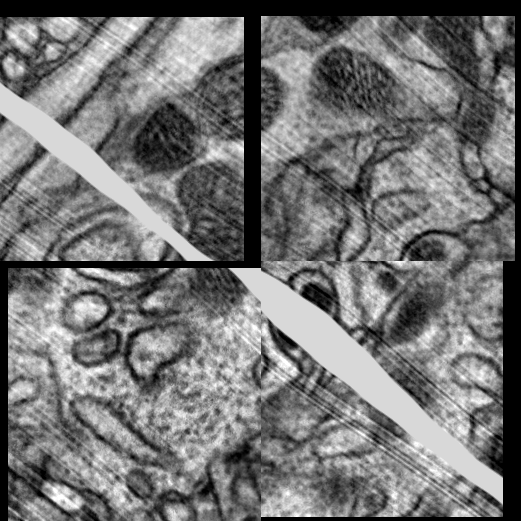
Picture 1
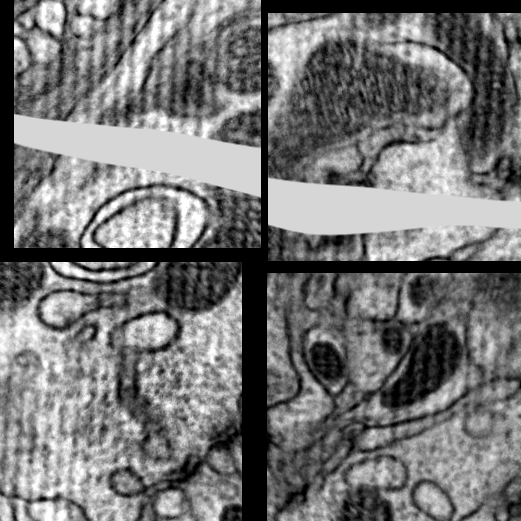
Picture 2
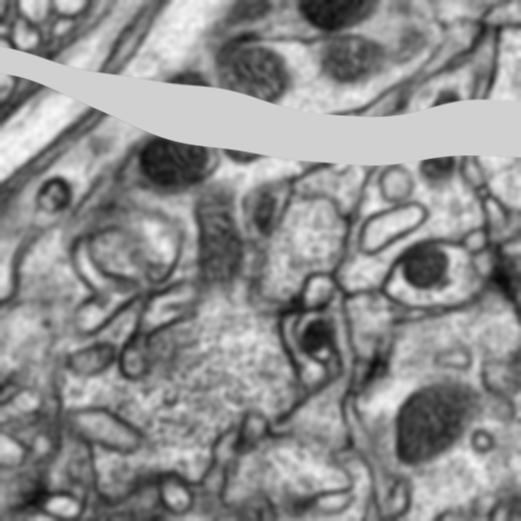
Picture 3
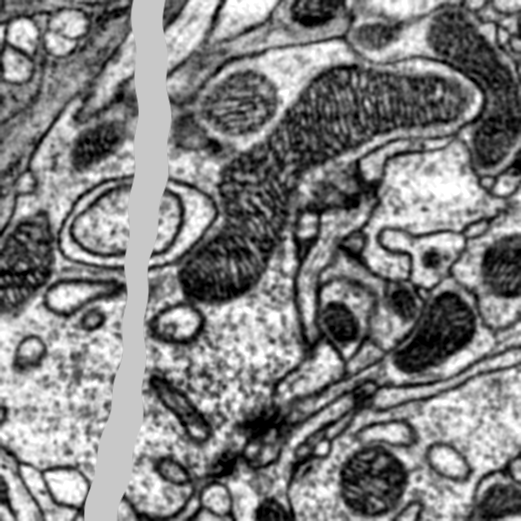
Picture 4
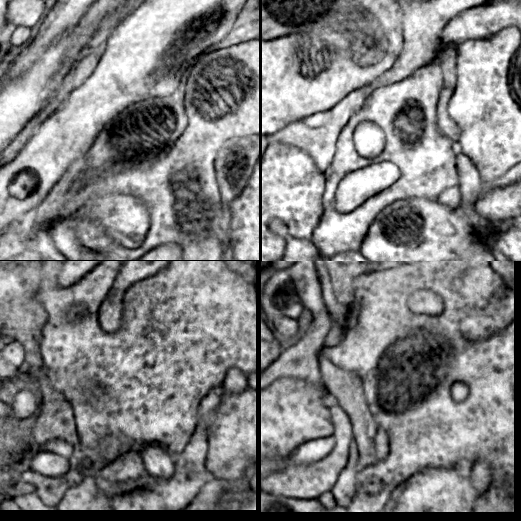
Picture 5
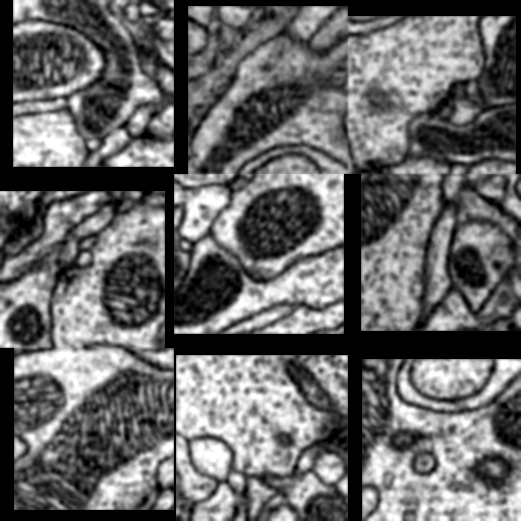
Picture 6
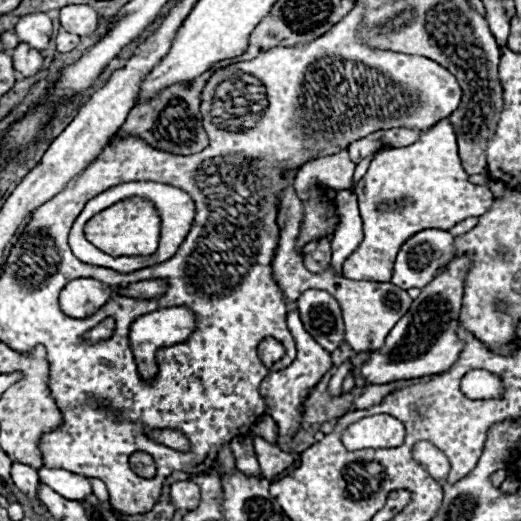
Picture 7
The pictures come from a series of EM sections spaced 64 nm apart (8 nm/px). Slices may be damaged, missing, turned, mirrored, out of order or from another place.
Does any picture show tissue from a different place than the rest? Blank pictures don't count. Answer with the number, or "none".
none

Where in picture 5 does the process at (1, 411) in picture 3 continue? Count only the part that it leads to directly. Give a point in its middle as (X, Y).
(0, 368)

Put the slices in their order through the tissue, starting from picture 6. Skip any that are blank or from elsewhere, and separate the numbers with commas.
6, 4, 2, 7, 1, 3, 5

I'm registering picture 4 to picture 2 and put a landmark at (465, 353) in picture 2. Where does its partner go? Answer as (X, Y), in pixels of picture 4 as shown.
(478, 322)

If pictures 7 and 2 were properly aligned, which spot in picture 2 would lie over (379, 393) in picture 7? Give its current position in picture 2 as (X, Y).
(382, 434)

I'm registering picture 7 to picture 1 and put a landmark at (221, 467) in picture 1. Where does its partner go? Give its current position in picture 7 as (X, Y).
(226, 445)

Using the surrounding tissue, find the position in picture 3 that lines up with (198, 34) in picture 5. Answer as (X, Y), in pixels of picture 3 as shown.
(241, 19)

